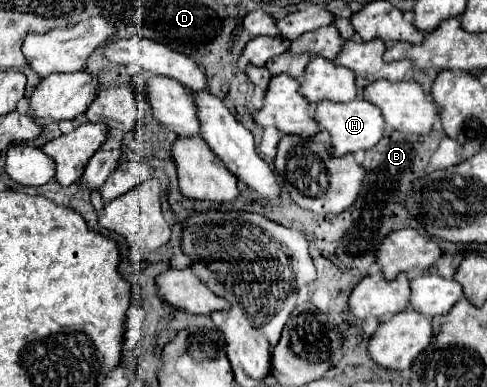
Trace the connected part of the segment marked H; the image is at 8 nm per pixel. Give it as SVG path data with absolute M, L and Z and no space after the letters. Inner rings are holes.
M355 98L355 100L347 102L347 104L323 100L323 102L317 104L317 108L313 112L313 118L323 130L327 130L331 134L333 156L343 156L343 154L357 152L357 150L369 150L383 136L385 120L381 116L381 110L375 104L371 104L371 102L363 100L363 98Z

